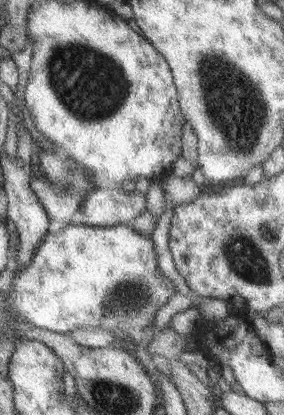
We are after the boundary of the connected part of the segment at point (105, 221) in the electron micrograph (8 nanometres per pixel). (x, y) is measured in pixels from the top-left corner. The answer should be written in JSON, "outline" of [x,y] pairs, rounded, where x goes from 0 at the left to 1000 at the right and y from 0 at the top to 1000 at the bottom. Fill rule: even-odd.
{"outline":[[[327,455],[306,467],[278,504],[275,535],[306,545],[391,547],[419,540],[458,540],[479,520],[500,516],[518,501],[514,472],[489,460],[437,463],[433,458]]]}

